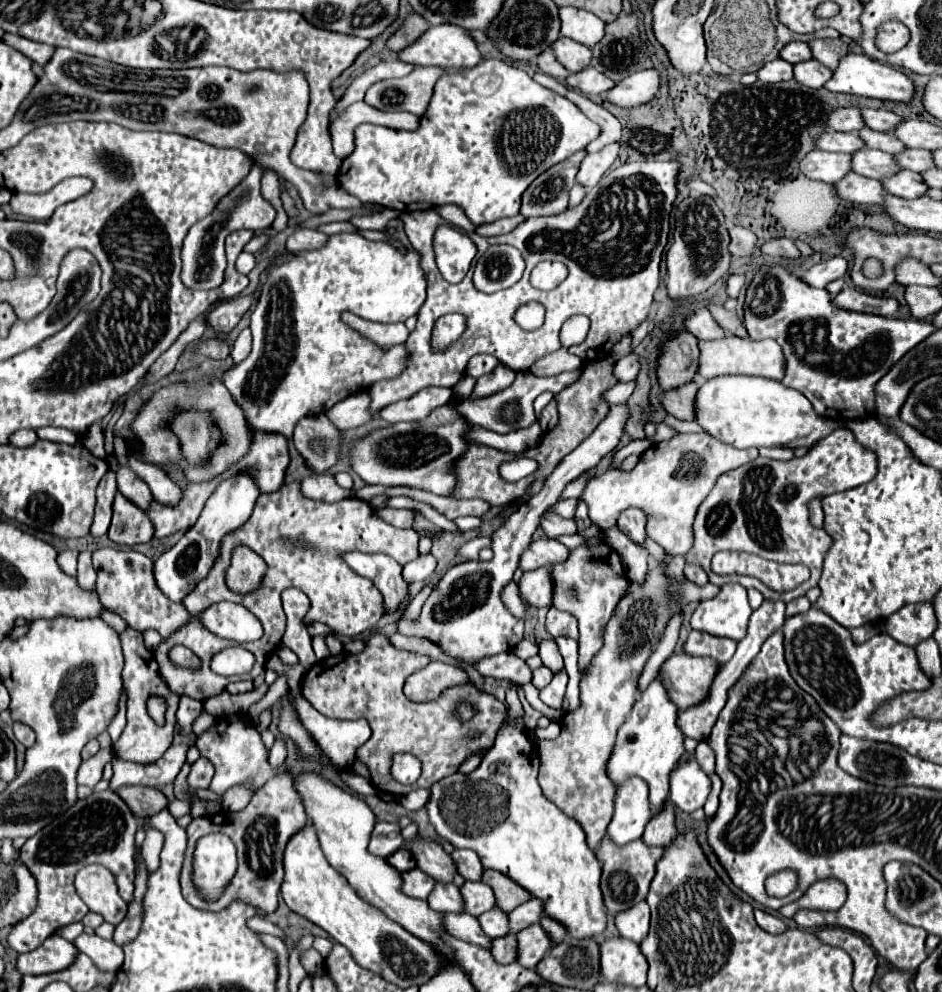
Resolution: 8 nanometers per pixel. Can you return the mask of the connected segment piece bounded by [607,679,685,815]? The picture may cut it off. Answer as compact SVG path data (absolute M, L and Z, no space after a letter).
M653 679L651 685L635 701L627 721L619 727L615 747L607 759L607 777L613 781L615 787L619 787L629 777L639 777L649 785L649 803L653 815L663 811L669 799L669 771L685 753L683 735L677 729L675 719L677 707L669 701L663 685Z

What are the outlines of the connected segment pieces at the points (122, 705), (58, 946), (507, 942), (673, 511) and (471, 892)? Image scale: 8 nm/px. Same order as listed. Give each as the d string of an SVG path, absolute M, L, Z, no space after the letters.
M124 688L121 691L121 697L119 701L119 710L116 716L112 719L107 731L112 739L112 743L114 744L117 739L120 737L123 729L126 726L126 692Z
M55 933L53 937L47 937L37 949L19 955L17 969L23 975L61 971L65 969L65 965L69 965L69 961L73 961L75 953L77 953L77 947Z
M505 935L505 937L497 937L491 939L491 947L489 947L493 959L497 963L513 963L515 955L517 955L517 941L513 935Z
M707 433L675 435L669 441L651 445L631 471L607 471L593 477L581 493L581 501L589 507L589 519L603 531L617 523L617 517L627 507L637 507L647 515L647 535L657 541L669 555L687 553L693 545L693 519L697 507L713 489L717 477L737 465L745 465L759 455L757 449L737 449L725 445Z
M465 881L461 887L459 887L459 893L463 897L463 913L469 913L473 917L489 911L495 907L495 901L493 901L493 891L483 885L483 883L471 883L471 881Z

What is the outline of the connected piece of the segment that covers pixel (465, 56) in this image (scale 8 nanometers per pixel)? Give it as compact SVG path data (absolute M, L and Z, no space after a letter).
M457 25L429 27L415 43L395 55L411 65L429 65L443 69L473 67L481 61L481 53L469 33Z

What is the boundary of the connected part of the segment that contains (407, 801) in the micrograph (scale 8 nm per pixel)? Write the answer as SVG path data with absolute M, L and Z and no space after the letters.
M415 789L411 793L407 793L405 797L399 799L399 803L407 809L407 811L419 811L427 805L429 801L429 789Z

